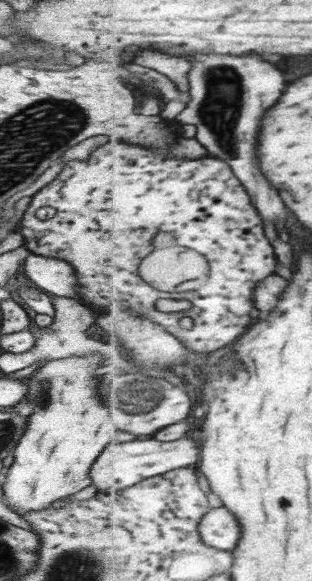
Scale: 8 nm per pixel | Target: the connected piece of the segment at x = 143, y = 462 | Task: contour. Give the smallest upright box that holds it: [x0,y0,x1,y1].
[88,436,200,491]

